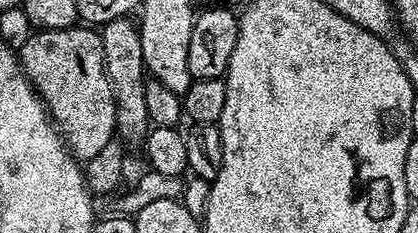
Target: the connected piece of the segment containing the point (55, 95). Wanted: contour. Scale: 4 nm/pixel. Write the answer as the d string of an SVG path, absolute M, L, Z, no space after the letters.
M87 25L48 31L32 30L29 41L17 48L19 65L47 108L64 143L80 161L95 157L117 135L117 109L102 57L102 37Z

